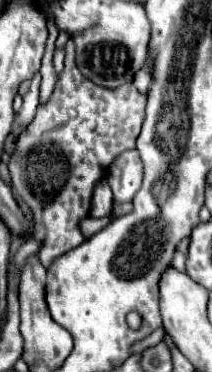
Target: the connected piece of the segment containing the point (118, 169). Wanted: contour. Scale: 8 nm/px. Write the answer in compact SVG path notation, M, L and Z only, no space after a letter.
M138 151L120 153L108 167L106 178L116 203L132 201L142 184L142 161Z

